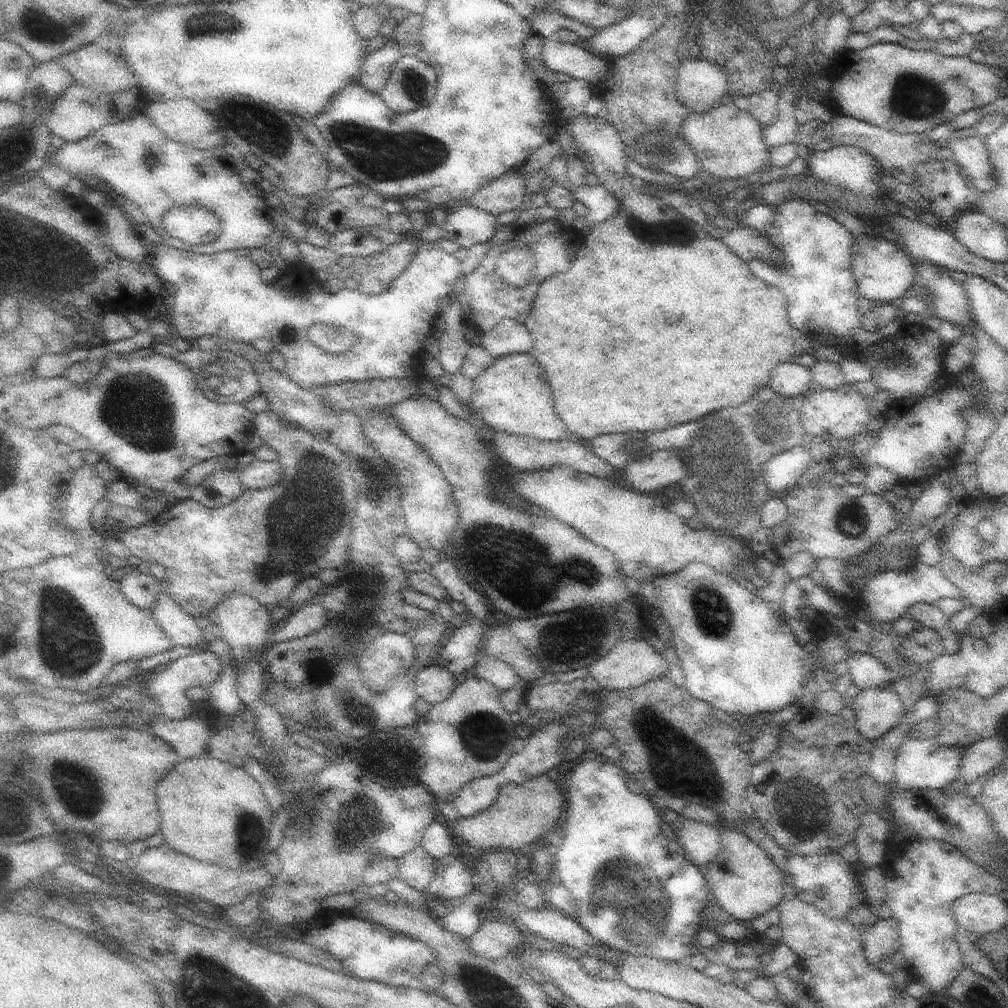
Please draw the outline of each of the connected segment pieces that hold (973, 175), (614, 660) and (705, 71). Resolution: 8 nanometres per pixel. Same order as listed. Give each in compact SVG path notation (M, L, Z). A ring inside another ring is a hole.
M949 132L950 147L954 153L954 160L962 166L960 172L964 172L974 190L978 190L978 195L990 192L996 186L996 170L992 166L988 154L985 152L984 141L978 137L959 138L952 137L952 132Z
M621 639L606 656L600 658L590 668L589 672L598 683L599 688L626 690L626 688L648 684L648 682L663 676L669 668L666 660L646 640Z
M691 56L681 62L678 100L688 112L704 114L727 98L728 84L728 76L720 66Z

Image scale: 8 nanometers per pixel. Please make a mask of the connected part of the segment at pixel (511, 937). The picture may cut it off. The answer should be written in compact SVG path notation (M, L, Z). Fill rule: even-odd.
M482 920L480 930L476 934L472 934L470 938L466 938L470 942L470 948L474 954L484 956L488 960L497 960L498 958L505 958L510 952L518 950L518 946L528 944L532 940L532 935L527 930L518 930L514 924L504 922L500 924L495 920Z

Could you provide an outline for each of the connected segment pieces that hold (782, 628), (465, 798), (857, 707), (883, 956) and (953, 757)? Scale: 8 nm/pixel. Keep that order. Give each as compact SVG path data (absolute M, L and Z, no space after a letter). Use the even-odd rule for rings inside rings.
M694 560L694 562L686 564L682 570L678 570L678 572L674 572L673 574L656 577L653 583L656 588L655 592L658 598L660 614L662 614L666 622L668 622L668 626L672 629L672 640L674 641L672 647L676 649L676 653L680 659L680 667L684 671L684 689L689 694L692 694L694 698L706 702L706 704L712 706L713 710L718 709L732 716L746 715L751 717L758 714L781 712L784 708L793 706L798 700L801 700L806 678L813 672L812 656L808 654L808 650L805 650L804 646L798 643L793 630L788 624L788 619L784 615L773 612L772 608L764 600L758 598L756 594L752 594L740 582L736 582L734 578L731 578L730 575L714 570L714 568L710 567L710 564L700 562L700 560Z
M492 776L472 780L464 784L454 805L462 818L477 816L494 804L500 789L500 784Z
M868 688L853 698L852 708L858 733L870 743L898 726L906 708L892 688Z
M891 916L886 920L879 918L870 930L863 932L866 958L876 968L882 960L891 959L892 953L899 951L898 928L897 920Z
M908 736L898 748L898 755L895 760L895 776L897 784L902 788L912 790L943 790L950 787L957 779L960 779L960 766L962 766L962 746L944 746L938 744L932 738L912 738Z

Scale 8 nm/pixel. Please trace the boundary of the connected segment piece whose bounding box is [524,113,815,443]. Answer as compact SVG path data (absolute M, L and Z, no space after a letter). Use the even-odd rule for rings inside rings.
M585 113L578 114L572 122L563 124L562 130L570 133L575 145L585 152L590 161L589 168L600 179L602 186L606 186L612 194L621 197L620 210L617 214L585 232L583 244L576 248L576 258L572 262L572 268L566 268L566 272L554 274L540 284L538 295L532 304L531 314L524 320L524 326L530 330L530 335L536 340L536 348L532 350L532 354L536 356L538 364L544 368L548 376L556 412L566 422L570 437L589 443L594 438L610 432L620 433L630 432L630 430L660 432L684 422L698 420L710 412L724 410L726 406L736 409L749 402L750 398L754 398L764 386L768 386L770 374L778 364L794 363L799 356L812 353L815 344L790 324L786 296L780 288L756 278L750 272L748 263L744 262L738 254L734 254L721 239L710 236L704 228L700 228L698 224L684 218L680 212L676 212L670 206L670 202L666 204L656 196L642 194L642 188L626 170L629 156L625 152L620 134L606 118L587 116Z

